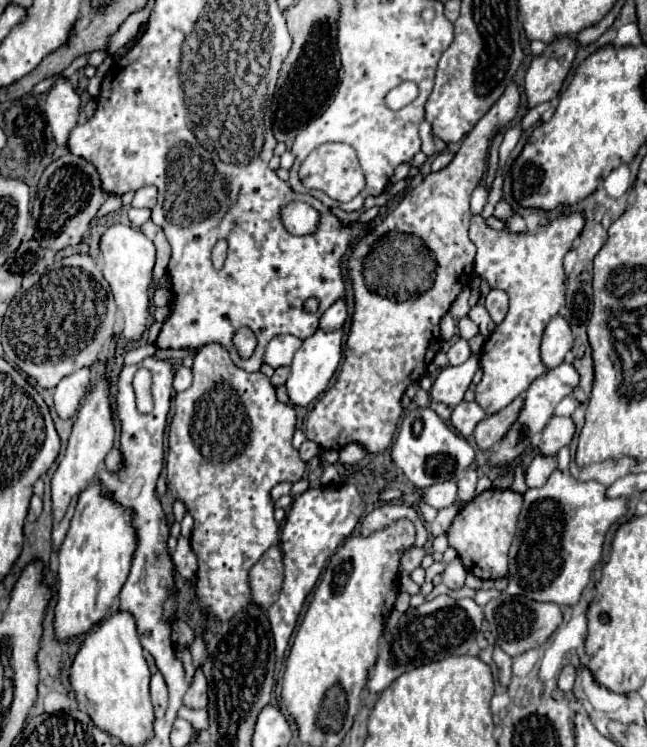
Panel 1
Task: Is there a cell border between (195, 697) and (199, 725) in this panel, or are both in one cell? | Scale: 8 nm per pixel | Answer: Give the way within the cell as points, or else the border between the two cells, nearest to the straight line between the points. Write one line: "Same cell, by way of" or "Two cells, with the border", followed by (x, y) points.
Two cells, with the border (183, 704), (186, 707), (189, 707), (190, 709), (207, 710)

